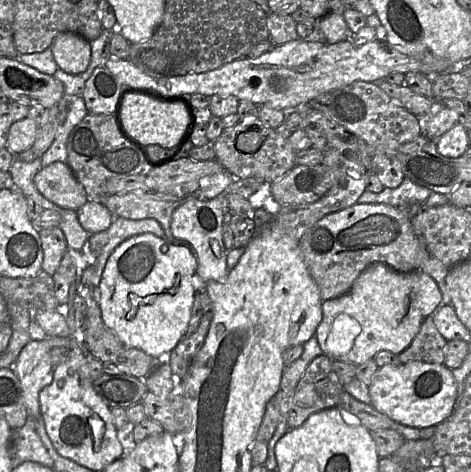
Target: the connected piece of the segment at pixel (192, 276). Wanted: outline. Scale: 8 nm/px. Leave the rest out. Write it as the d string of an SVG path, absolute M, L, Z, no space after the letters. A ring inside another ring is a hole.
M151 233L133 236L115 248L98 288L105 325L130 347L165 358L185 337L196 291L197 259L187 244Z

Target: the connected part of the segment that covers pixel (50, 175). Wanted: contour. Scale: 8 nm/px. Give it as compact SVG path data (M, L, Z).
M54 162L42 168L34 183L43 196L63 208L77 211L88 201L85 189L67 163Z

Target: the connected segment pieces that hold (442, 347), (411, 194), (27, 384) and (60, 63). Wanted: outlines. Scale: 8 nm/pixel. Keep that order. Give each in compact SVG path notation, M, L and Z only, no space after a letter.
M439 308L425 318L410 345L397 355L401 363L421 361L444 364L448 341L434 324L434 315L438 310Z
M404 177L402 183L396 188L384 188L379 193L364 191L358 203L383 203L394 207L405 208L412 204L422 204L431 195L432 191L426 187L415 184Z
M47 339L31 340L21 350L14 363L29 417L40 417L39 393L53 381L55 366L51 360L52 347Z
M71 32L58 34L50 49L58 69L66 73L81 74L90 64L90 41L79 34Z

